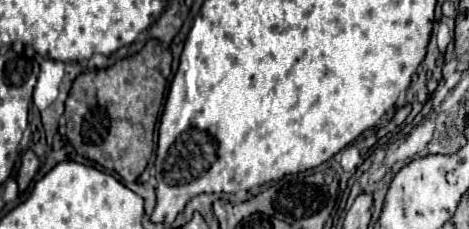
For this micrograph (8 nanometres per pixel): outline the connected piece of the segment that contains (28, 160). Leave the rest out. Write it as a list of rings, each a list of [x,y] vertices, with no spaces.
[[[27,150],[27,152],[23,154],[23,162],[21,162],[21,168],[19,168],[19,174],[17,174],[19,192],[25,192],[25,190],[27,190],[27,186],[31,184],[31,180],[33,180],[33,176],[35,176],[37,168],[39,168],[37,156],[35,156],[31,150]]]

